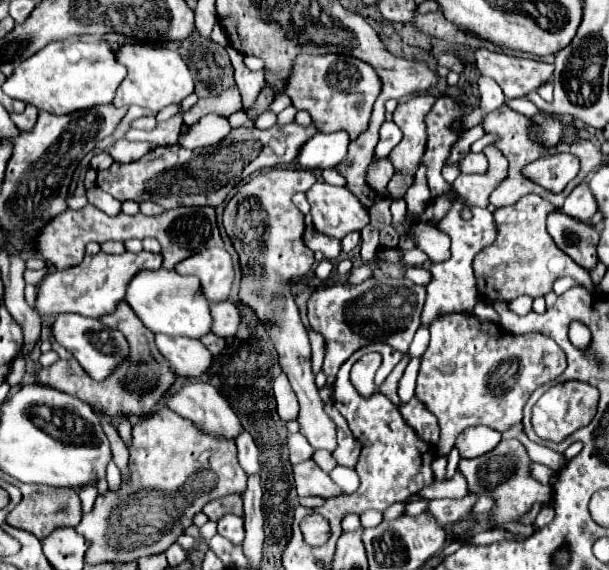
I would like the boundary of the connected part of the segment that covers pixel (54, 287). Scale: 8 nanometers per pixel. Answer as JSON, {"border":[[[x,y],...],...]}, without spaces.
{"border":[[[99,251],[97,255],[85,255],[85,259],[77,267],[65,271],[51,271],[45,275],[37,291],[35,311],[41,315],[41,319],[49,319],[61,313],[77,313],[83,317],[99,319],[115,311],[115,305],[125,295],[127,283],[137,271],[159,269],[161,261],[163,259],[159,253],[147,253],[147,251],[123,253],[123,255],[107,255]]]}

